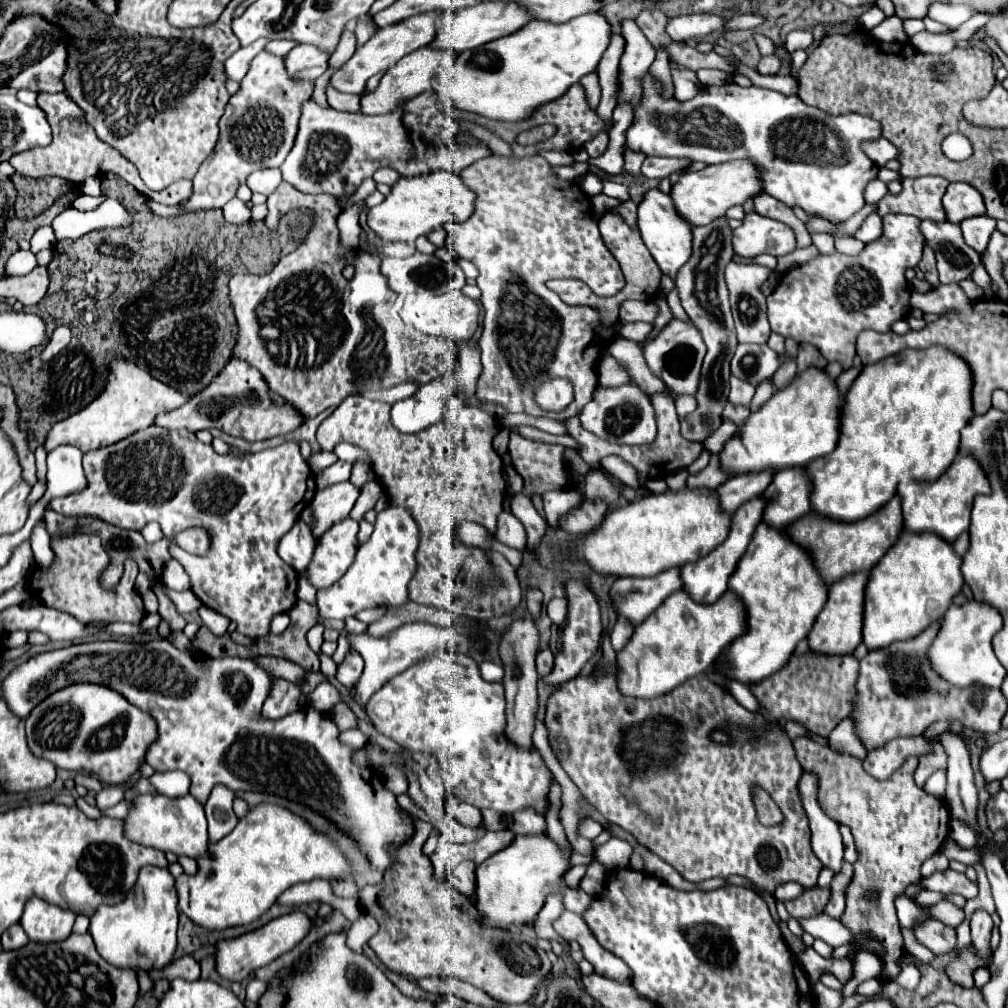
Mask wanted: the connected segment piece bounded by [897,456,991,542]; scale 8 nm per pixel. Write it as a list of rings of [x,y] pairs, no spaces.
[[[971,456],[957,458],[947,472],[935,482],[901,482],[897,486],[897,496],[901,498],[903,510],[903,532],[919,534],[933,532],[947,542],[955,542],[963,532],[969,530],[969,516],[975,494],[989,494],[989,482],[979,462]]]

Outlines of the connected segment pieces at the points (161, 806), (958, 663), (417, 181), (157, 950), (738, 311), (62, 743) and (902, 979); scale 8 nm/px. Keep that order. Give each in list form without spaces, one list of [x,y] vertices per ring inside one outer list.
[[[147,794],[133,800],[133,810],[125,818],[125,834],[133,842],[157,848],[161,852],[173,852],[189,858],[211,858],[209,856],[209,832],[203,804],[191,794],[181,798],[169,798],[163,794]]]
[[[975,600],[965,602],[963,606],[951,604],[939,622],[935,640],[927,650],[927,658],[933,666],[933,672],[939,674],[939,678],[949,682],[951,686],[961,690],[973,684],[979,684],[983,688],[1001,688],[1007,670],[1005,666],[1001,666],[991,644],[993,636],[1001,630],[1001,626],[1001,614],[997,614],[993,606],[985,606]]]
[[[431,172],[415,178],[399,178],[391,194],[367,212],[367,226],[381,238],[393,242],[413,242],[419,236],[441,228],[445,222],[465,222],[473,214],[475,194],[453,172]]]
[[[143,866],[139,880],[127,898],[115,906],[99,906],[91,916],[89,934],[93,936],[95,948],[117,968],[151,970],[165,968],[171,964],[177,946],[177,894],[173,888],[175,878],[167,868]]]
[[[731,262],[727,268],[727,288],[731,296],[731,310],[735,318],[735,330],[737,330],[737,340],[739,342],[755,342],[755,344],[765,344],[769,338],[769,322],[767,322],[767,306],[765,306],[765,296],[761,294],[761,282],[767,280],[771,270],[765,266],[757,264],[737,264]]]
[[[77,684],[45,698],[25,720],[27,744],[37,758],[45,758],[63,770],[97,772],[107,784],[121,784],[135,774],[147,746],[157,738],[155,720],[129,704],[111,688]]]
[[[907,962],[901,966],[901,972],[893,978],[893,982],[897,982],[899,986],[907,990],[915,990],[919,986],[919,980],[921,980],[921,972],[913,964],[907,964]]]

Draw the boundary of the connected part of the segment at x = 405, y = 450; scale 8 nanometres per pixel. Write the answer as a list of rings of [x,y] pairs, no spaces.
[[[363,396],[345,398],[345,402],[341,402],[317,430],[320,449],[333,451],[339,442],[349,442],[363,448],[371,458],[371,468],[381,486],[389,488],[389,500],[395,506],[405,506],[411,510],[411,516],[421,530],[417,574],[413,574],[409,582],[409,598],[413,602],[451,610],[459,616],[475,620],[511,616],[521,604],[521,588],[517,570],[501,554],[489,552],[505,582],[501,588],[489,588],[481,582],[477,582],[473,588],[461,586],[451,564],[451,550],[455,542],[459,542],[457,522],[473,520],[495,534],[497,514],[503,512],[507,482],[503,478],[503,462],[491,444],[493,436],[501,430],[499,420],[483,412],[475,396],[467,396],[463,414],[459,416],[463,432],[439,432],[437,426],[431,426],[419,434],[401,434],[391,424],[389,410],[391,406],[387,402],[377,402]]]

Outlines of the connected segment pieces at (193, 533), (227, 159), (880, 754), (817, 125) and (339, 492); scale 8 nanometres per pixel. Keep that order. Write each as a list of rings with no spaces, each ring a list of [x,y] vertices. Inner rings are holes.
[[[191,526],[189,530],[183,530],[175,536],[175,542],[191,552],[191,554],[205,554],[209,550],[209,544],[211,544],[211,538],[209,538],[209,532],[205,528],[199,528],[199,526]]]
[[[267,52],[257,54],[251,60],[245,78],[239,82],[239,92],[229,98],[225,114],[219,122],[221,134],[217,146],[195,174],[193,194],[189,196],[189,200],[177,206],[161,206],[153,200],[147,200],[149,212],[159,218],[173,218],[177,214],[223,208],[235,196],[237,188],[247,180],[251,172],[281,166],[297,134],[301,100],[309,98],[311,90],[311,84],[293,82],[287,76],[283,68],[283,58],[277,58]]]
[[[895,738],[891,742],[887,742],[883,748],[879,750],[871,750],[867,754],[867,758],[863,760],[863,768],[877,780],[885,780],[889,778],[897,768],[901,768],[901,764],[909,758],[909,756],[923,756],[929,754],[929,750],[933,750],[933,746],[923,738]]]
[[[647,74],[643,78],[643,100],[637,106],[639,120],[627,130],[627,144],[633,150],[645,154],[655,154],[663,144],[675,146],[675,158],[689,158],[703,164],[721,164],[739,158],[749,158],[757,162],[761,170],[761,182],[765,192],[773,198],[785,202],[787,206],[801,206],[807,214],[819,214],[827,220],[845,222],[855,212],[865,206],[865,188],[871,180],[877,178],[879,168],[863,152],[863,142],[875,142],[881,138],[881,124],[863,114],[845,114],[829,116],[825,110],[805,104],[797,94],[785,96],[781,92],[759,88],[759,86],[739,86],[735,82],[725,82],[723,86],[703,86],[699,94],[687,102],[677,102],[675,98],[661,98],[661,84],[651,80]]]
[[[349,480],[333,484],[325,490],[317,490],[311,502],[313,516],[315,516],[313,536],[319,538],[333,522],[347,518],[357,496],[359,496],[359,488],[353,486]]]

